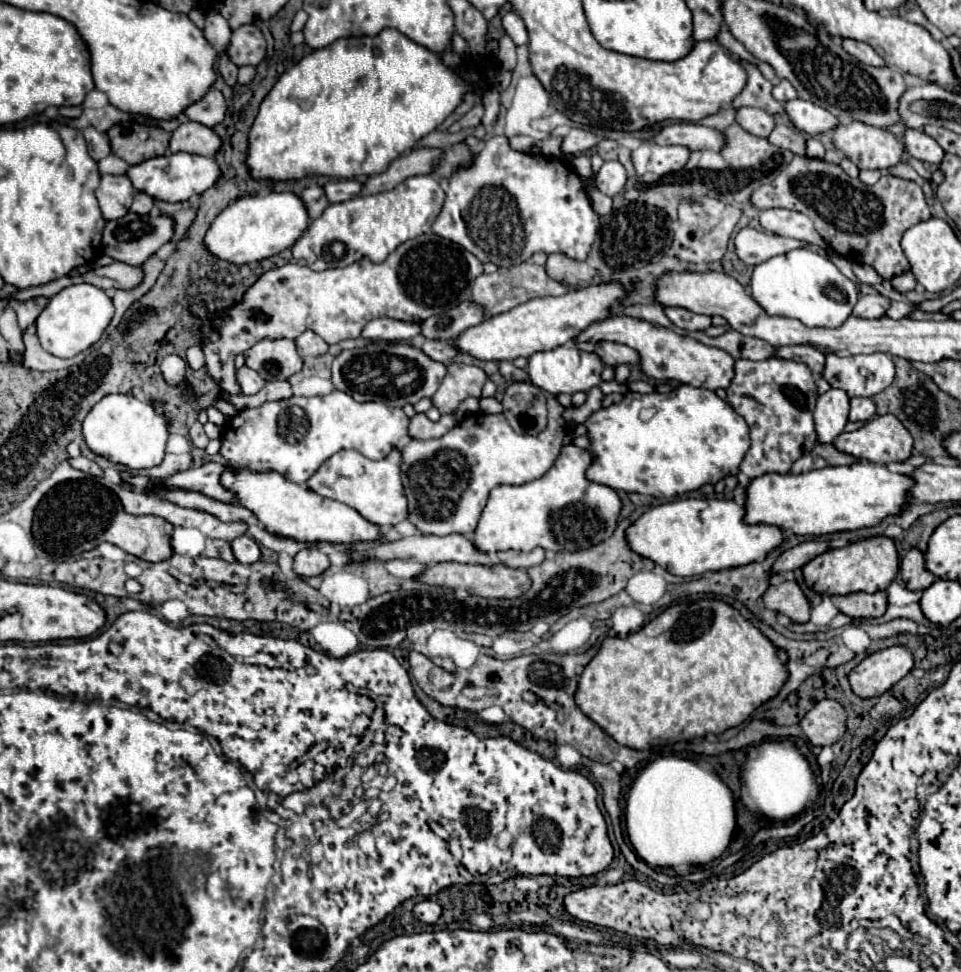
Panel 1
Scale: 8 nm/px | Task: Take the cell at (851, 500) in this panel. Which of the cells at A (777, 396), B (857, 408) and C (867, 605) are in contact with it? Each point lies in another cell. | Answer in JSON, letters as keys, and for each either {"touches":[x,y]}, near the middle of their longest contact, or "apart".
{"A":{"touches":[771,472]},"B":"apart","C":"apart"}

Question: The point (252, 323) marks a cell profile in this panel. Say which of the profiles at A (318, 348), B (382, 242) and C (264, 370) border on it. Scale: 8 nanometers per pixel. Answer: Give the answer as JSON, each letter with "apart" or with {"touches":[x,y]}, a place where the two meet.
{"A":{"touches":[315,333]},"B":{"touches":[361,258]},"C":{"touches":[268,339]}}

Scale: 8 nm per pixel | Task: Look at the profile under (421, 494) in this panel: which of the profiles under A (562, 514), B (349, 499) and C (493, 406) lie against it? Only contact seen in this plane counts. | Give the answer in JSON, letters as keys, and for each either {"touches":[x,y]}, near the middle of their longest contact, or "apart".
{"A":{"touches":[521,484]},"B":{"touches":[402,482]},"C":{"touches":[490,413]}}

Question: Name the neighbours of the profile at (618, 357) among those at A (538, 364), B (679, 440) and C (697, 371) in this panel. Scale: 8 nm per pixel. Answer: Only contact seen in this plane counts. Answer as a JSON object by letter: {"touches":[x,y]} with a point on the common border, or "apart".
{"A":{"touches":[600,358]},"B":"apart","C":{"touches":[622,344]}}

